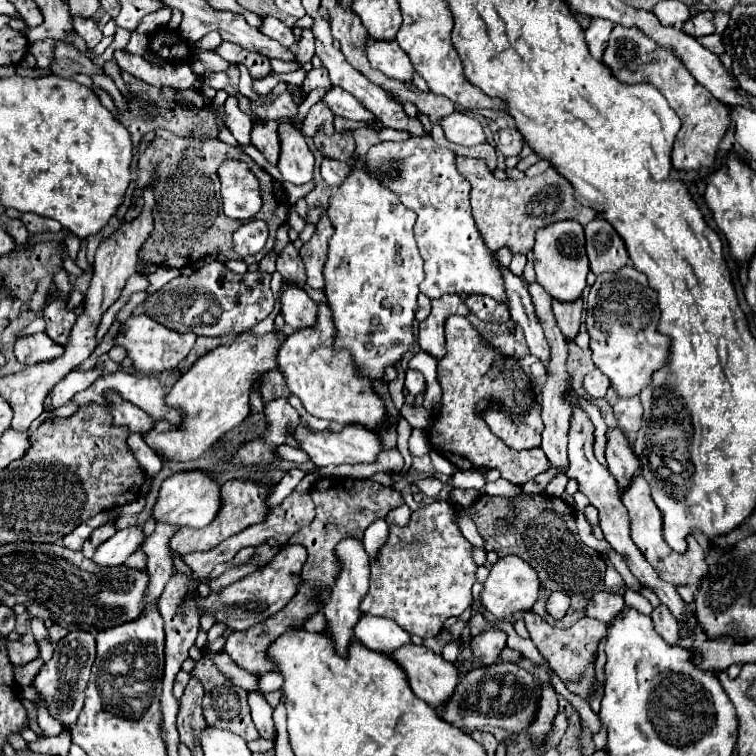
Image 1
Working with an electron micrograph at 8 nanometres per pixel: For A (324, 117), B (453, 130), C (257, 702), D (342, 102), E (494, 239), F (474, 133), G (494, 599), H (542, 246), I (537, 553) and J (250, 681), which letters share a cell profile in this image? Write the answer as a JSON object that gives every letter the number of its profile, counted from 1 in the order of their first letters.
{"A":1,"B":2,"C":3,"D":4,"E":5,"F":2,"G":6,"H":7,"I":8,"J":9}

